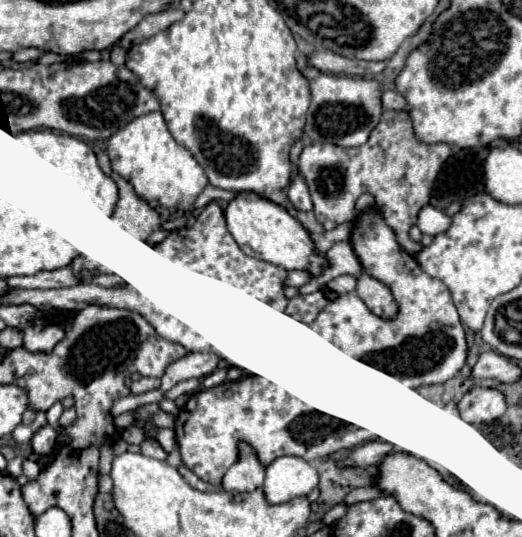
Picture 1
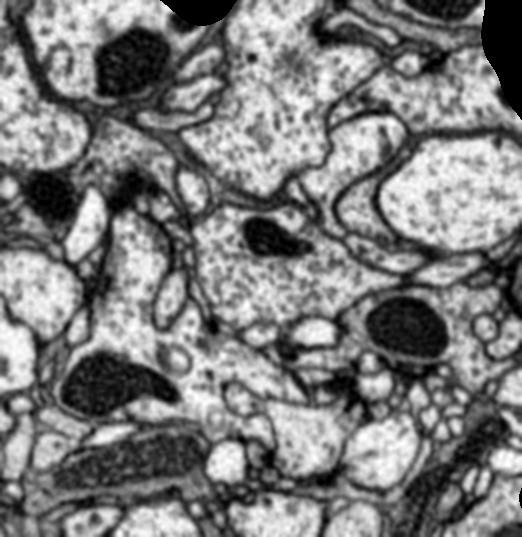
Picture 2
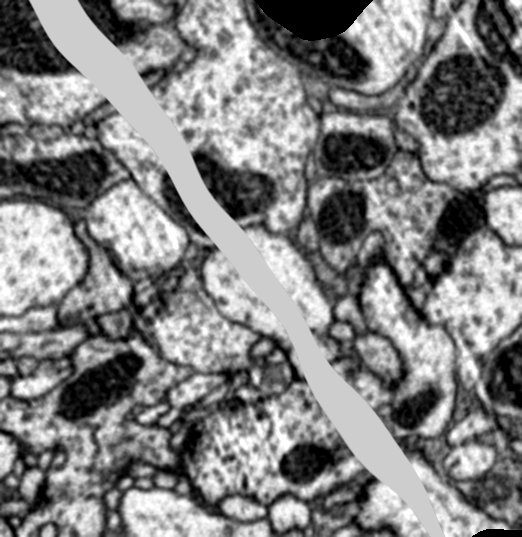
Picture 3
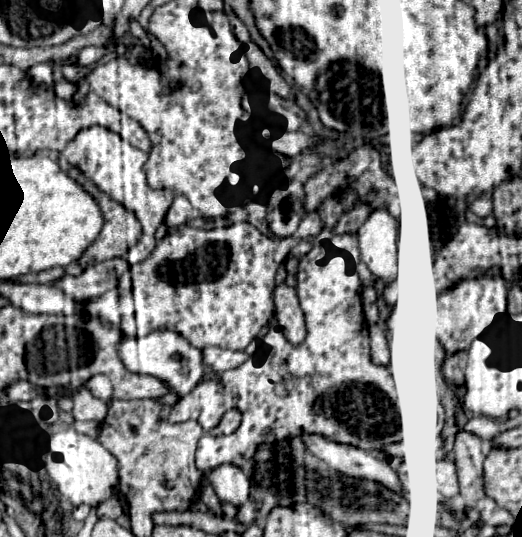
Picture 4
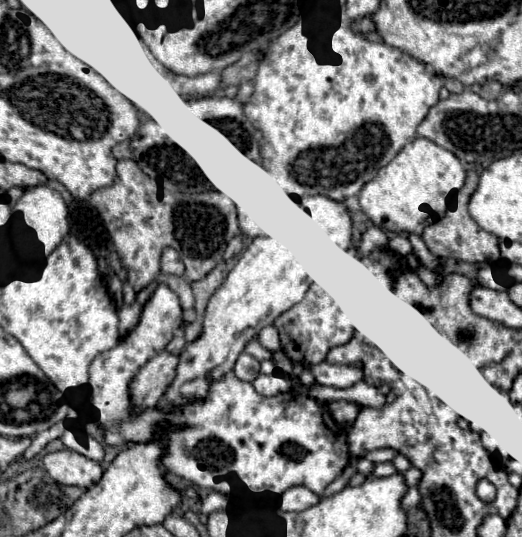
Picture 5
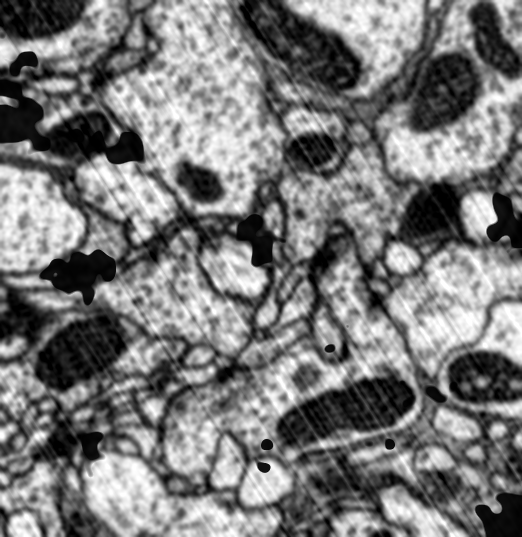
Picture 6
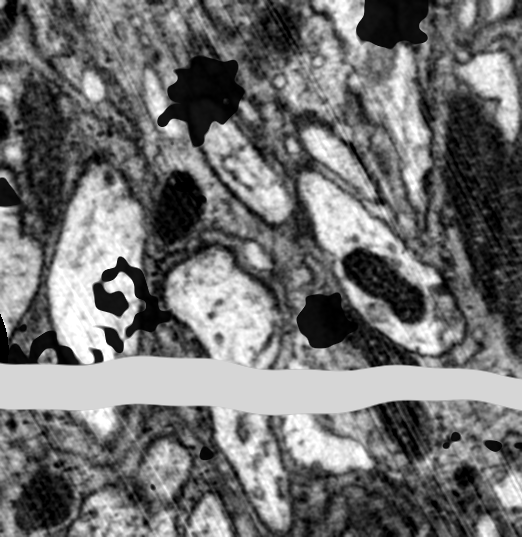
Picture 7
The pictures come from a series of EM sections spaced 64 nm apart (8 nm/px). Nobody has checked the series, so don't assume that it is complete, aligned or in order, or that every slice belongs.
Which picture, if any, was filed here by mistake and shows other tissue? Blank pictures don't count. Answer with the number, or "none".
7

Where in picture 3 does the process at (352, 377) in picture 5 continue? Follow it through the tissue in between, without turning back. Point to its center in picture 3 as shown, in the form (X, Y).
(187, 393)

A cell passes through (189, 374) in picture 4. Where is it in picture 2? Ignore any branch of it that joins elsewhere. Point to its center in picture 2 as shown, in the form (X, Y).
(315, 332)

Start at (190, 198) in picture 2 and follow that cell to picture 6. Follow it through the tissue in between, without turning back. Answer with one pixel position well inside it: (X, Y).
(274, 214)

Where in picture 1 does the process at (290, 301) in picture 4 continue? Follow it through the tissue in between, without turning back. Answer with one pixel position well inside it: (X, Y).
(378, 297)

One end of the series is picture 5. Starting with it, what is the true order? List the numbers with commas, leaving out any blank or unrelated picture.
5, 3, 1, 6, 2, 4

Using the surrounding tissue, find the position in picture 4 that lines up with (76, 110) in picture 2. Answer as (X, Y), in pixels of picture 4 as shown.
(418, 133)

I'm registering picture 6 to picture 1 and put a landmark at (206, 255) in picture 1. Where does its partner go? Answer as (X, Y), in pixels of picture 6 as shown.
(170, 287)

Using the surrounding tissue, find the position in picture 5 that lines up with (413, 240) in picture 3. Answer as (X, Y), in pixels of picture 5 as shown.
(133, 251)

